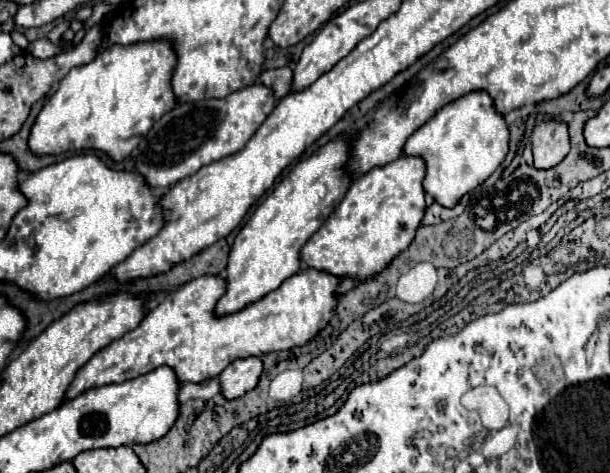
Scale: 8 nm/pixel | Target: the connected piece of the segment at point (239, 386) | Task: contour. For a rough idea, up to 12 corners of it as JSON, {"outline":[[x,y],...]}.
{"outline":[[234,360],[218,376],[228,400],[256,388],[262,360]]}

